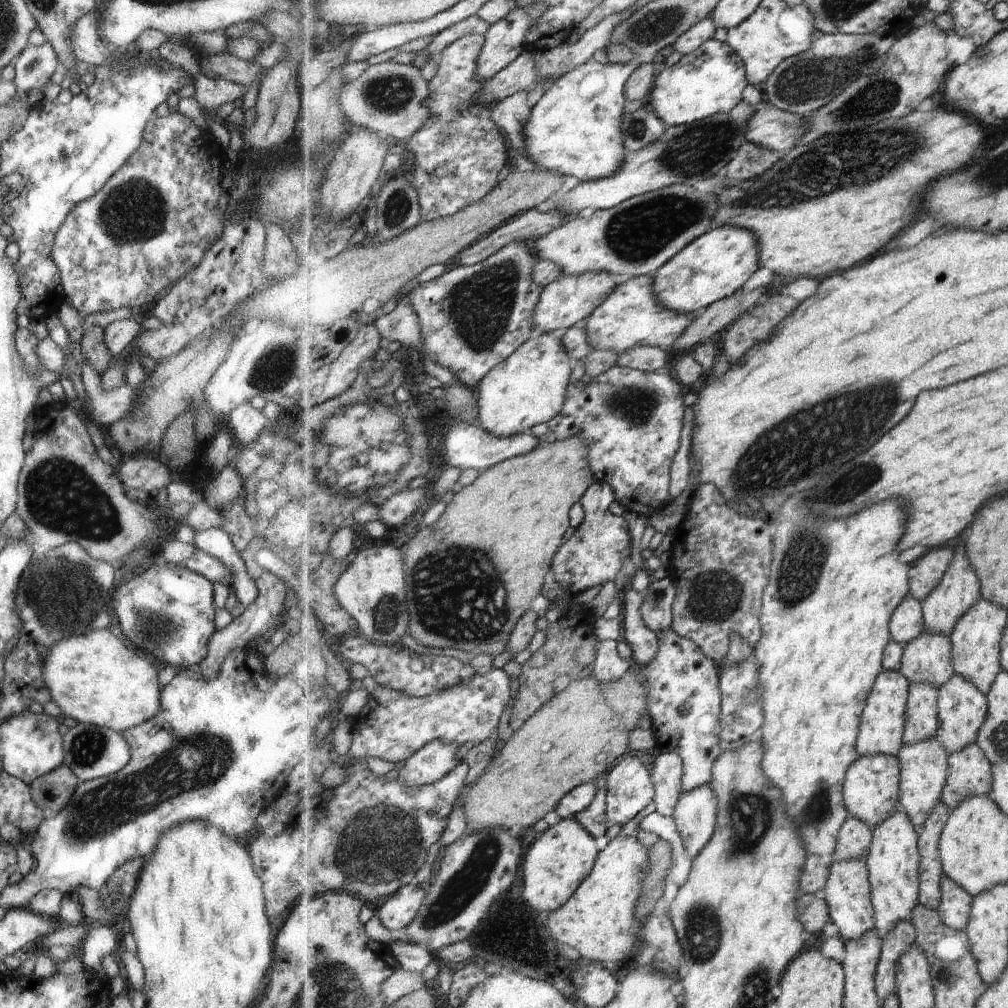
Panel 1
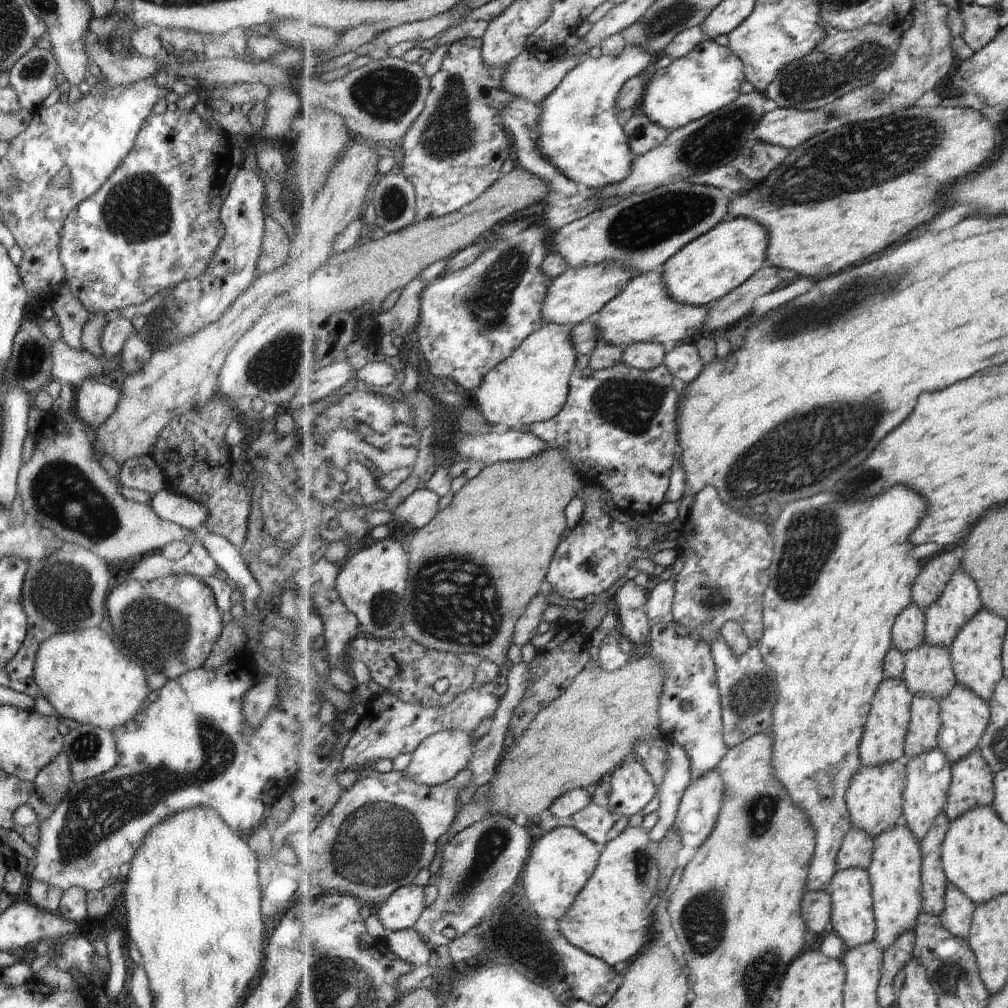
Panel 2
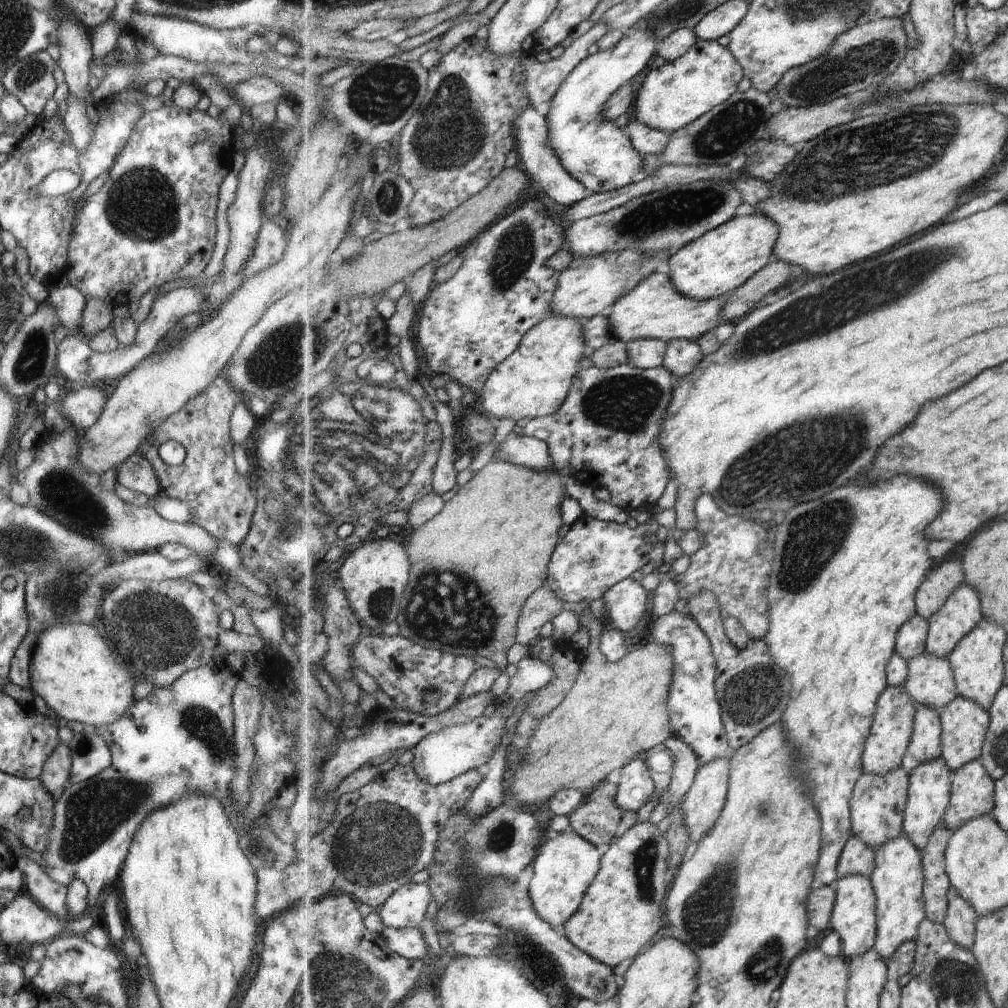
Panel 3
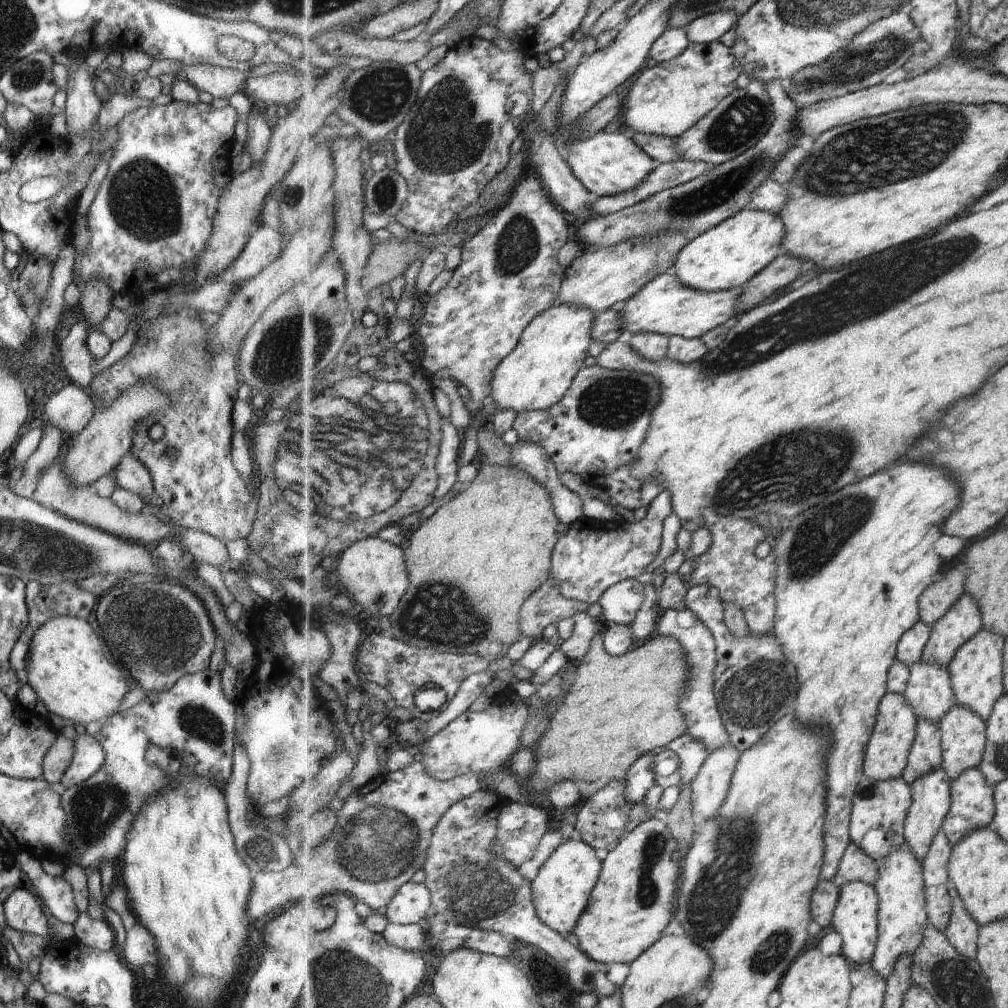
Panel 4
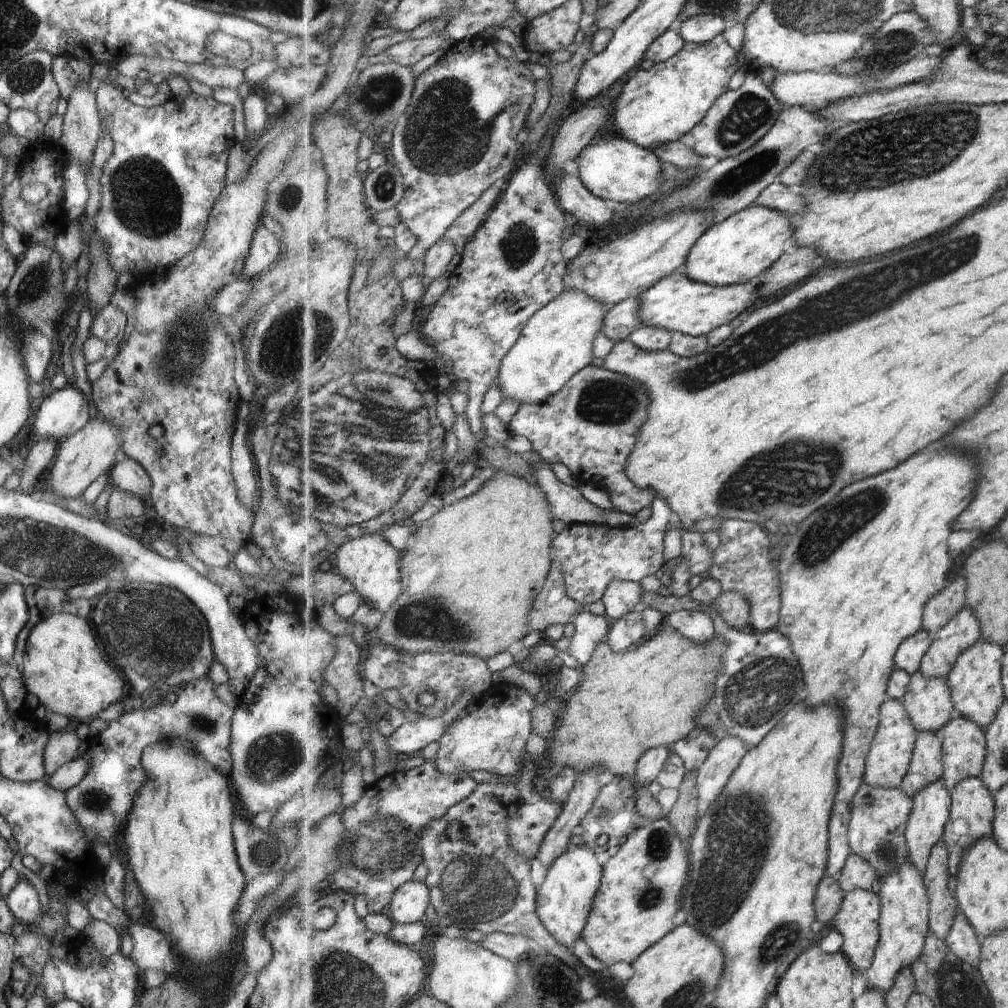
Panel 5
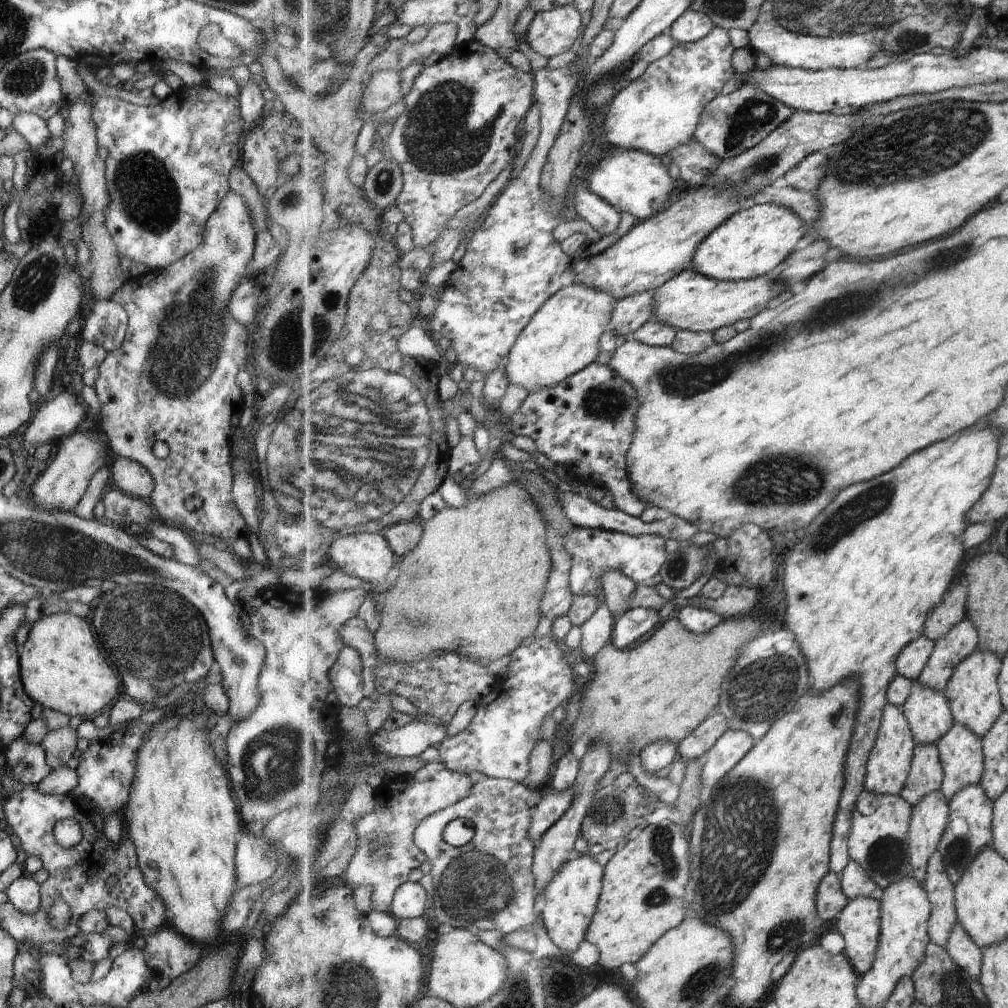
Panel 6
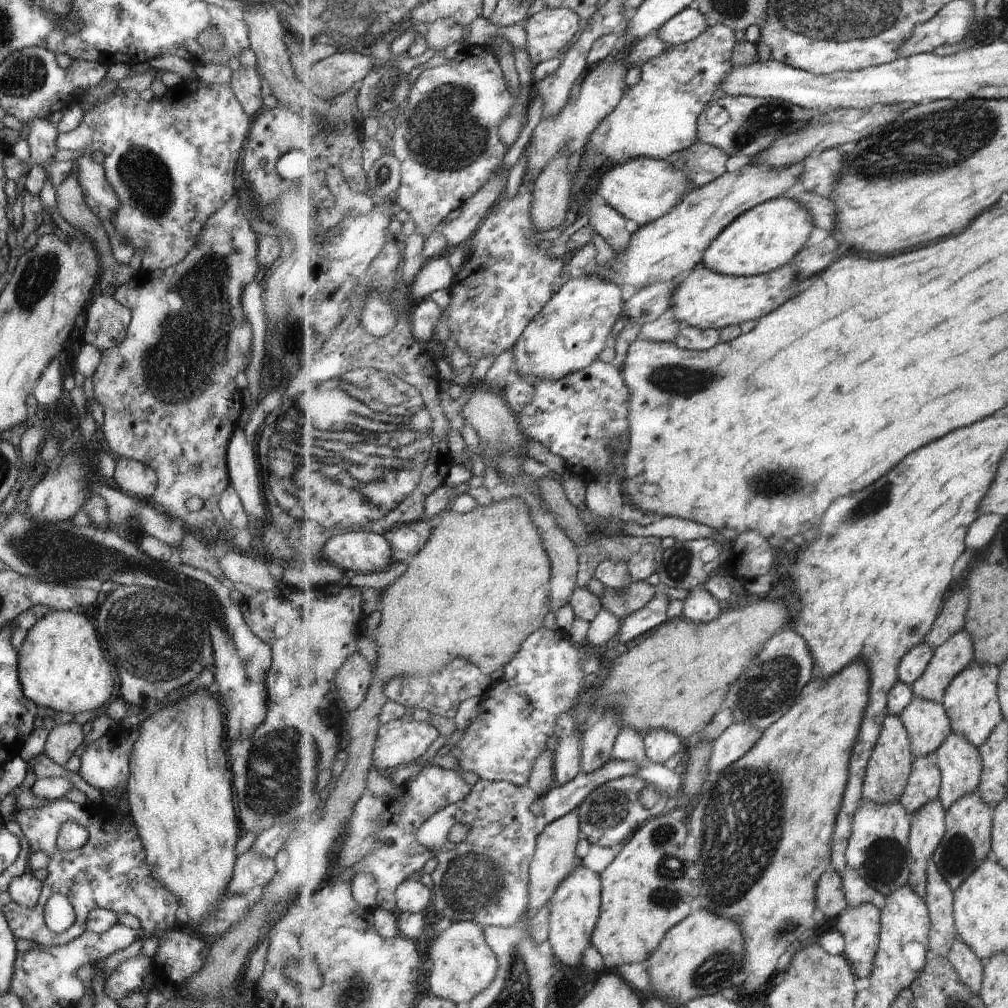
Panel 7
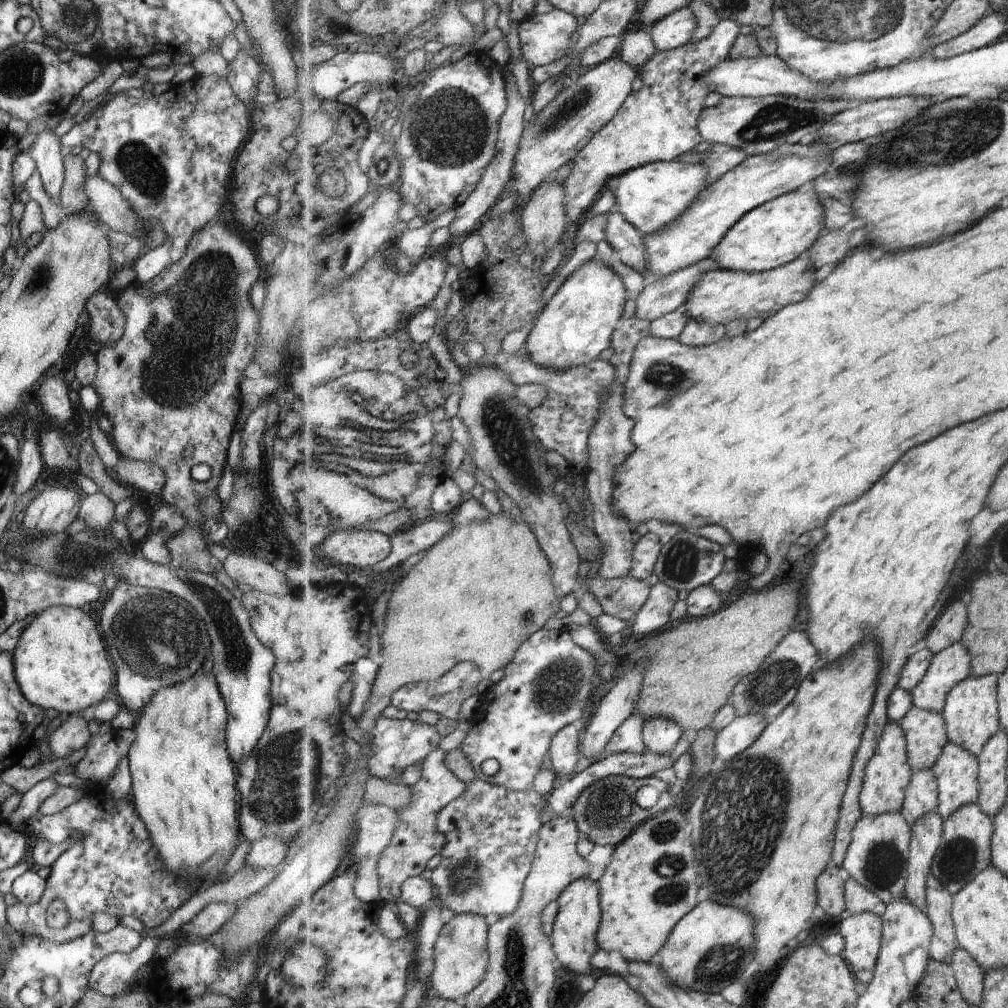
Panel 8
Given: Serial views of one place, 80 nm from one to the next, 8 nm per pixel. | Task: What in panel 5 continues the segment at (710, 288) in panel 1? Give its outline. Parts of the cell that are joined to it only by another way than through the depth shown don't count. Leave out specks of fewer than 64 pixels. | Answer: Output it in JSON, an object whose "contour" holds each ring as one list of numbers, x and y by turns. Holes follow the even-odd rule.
{"contour":[[753,204,709,227,690,250,683,272,693,280,715,286,748,283,768,271,783,256,785,242,794,238,795,233,795,224,789,214]]}

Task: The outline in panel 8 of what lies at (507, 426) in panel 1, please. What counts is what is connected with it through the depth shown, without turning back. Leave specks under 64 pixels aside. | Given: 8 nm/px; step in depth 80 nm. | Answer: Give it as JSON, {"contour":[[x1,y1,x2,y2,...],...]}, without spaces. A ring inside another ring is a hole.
{"contour":[[589,259,573,271,545,305,523,345,536,363,552,369,589,364,612,347,612,336,621,324,627,290,621,276,605,264]]}

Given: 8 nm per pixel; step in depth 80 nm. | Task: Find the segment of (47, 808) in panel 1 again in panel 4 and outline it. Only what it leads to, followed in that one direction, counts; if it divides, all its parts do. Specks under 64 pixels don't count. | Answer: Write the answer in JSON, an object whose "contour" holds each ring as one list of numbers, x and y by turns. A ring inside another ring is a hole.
{"contour":[[57,735,49,750,45,751,42,758,42,773,40,778,47,784,52,785,59,782,61,774,65,772,71,763,73,755,73,739,68,740]]}

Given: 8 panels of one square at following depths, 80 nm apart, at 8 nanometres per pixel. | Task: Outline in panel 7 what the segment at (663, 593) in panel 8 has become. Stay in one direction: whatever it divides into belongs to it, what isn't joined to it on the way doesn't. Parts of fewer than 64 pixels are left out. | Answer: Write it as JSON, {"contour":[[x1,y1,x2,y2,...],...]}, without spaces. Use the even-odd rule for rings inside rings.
{"contour":[[660,584,656,589,655,598,645,608,622,619,619,642,631,642,668,622,667,610,671,600,663,589]]}

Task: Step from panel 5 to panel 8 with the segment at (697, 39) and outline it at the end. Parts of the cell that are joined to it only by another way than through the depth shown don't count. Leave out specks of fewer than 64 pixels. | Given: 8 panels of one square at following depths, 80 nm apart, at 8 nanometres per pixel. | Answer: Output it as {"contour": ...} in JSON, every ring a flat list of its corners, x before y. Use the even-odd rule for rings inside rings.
{"contour":[[683,7,651,25,649,36,659,51,687,45,695,34,697,19,691,7]]}

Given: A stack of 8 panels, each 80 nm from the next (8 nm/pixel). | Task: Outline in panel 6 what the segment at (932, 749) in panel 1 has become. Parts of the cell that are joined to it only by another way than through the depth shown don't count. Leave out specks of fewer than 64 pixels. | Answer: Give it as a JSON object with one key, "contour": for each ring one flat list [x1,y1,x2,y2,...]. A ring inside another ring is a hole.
{"contour":[[935,791,912,809,909,844,914,873,911,876,924,887,929,861,937,852,945,831,948,831,950,802,941,791]]}

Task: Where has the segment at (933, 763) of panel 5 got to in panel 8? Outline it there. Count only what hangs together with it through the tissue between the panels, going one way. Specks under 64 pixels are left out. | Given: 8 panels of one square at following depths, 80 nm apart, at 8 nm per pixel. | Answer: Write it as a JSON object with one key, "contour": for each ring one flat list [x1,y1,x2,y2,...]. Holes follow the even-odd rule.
{"contour":[[931,769,913,774,901,810,905,820,913,826,920,818,939,810,939,806,940,790,936,774]]}

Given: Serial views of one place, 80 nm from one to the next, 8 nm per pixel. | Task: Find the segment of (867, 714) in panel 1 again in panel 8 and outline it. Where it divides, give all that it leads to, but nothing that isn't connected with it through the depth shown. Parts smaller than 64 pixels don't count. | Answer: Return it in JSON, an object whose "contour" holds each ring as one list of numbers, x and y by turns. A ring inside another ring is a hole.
{"contour":[[888,723,884,736,877,747,876,756,869,761,866,770,864,790,860,794,862,814,865,817,876,817,887,813,899,813,905,804,908,786,912,782,908,742,903,729,897,723]]}

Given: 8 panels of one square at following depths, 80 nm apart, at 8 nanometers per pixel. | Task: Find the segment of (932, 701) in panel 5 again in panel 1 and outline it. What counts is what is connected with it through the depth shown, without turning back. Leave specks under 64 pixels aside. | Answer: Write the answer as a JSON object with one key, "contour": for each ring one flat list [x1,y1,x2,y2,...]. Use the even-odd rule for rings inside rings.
{"contour":[[927,630,920,637,904,645,905,652,902,658,901,673,908,678,910,683,931,683,938,690,945,683,948,683,955,675,953,666,953,643,947,635,934,635]]}

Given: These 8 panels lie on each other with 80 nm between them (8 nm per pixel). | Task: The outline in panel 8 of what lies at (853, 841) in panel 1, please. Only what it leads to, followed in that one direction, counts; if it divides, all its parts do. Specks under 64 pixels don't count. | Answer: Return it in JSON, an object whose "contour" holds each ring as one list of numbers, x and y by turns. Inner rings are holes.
{"contour":[[852,877,846,881,845,900,846,909,853,915,869,911,882,918,887,908,879,895,871,892,865,885]]}

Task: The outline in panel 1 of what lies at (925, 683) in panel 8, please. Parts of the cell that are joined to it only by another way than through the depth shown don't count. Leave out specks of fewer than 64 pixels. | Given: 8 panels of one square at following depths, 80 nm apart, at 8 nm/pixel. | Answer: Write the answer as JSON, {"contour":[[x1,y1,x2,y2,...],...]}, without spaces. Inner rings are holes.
{"contour":[[960,544,956,545,955,558,949,570,945,573,940,585,922,602,927,630,934,635,951,636,960,618,967,614,973,605,982,598,980,578,969,564,968,556,963,556,965,550]]}

